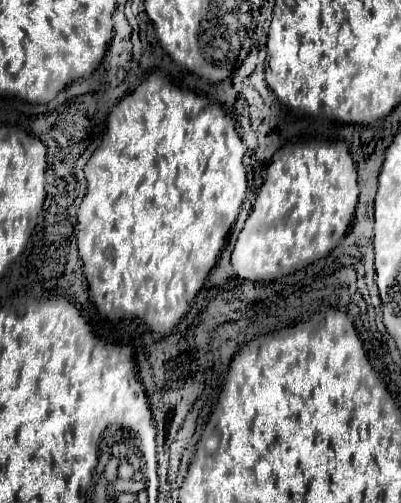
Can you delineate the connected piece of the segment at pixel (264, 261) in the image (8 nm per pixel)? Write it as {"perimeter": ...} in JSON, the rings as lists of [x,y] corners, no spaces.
{"perimeter":[[[317,138],[301,141],[299,145],[289,143],[281,147],[267,167],[265,183],[257,193],[251,215],[245,221],[245,227],[233,249],[231,265],[237,277],[247,281],[271,283],[327,257],[327,253],[331,253],[339,245],[339,239],[347,233],[353,221],[357,195],[357,167],[345,141]]]}

